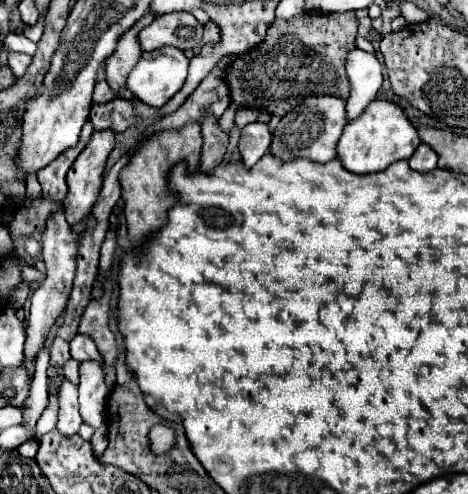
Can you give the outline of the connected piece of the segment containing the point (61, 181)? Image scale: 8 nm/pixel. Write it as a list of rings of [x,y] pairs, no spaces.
[[[88,121],[84,125],[84,133],[80,135],[78,145],[74,149],[70,149],[70,151],[64,151],[62,155],[58,155],[58,159],[54,159],[54,163],[46,165],[44,171],[38,171],[38,183],[42,185],[44,197],[48,197],[52,201],[62,201],[64,199],[64,195],[66,195],[66,171],[76,161],[82,147],[88,143],[92,131],[94,131],[94,127]]]

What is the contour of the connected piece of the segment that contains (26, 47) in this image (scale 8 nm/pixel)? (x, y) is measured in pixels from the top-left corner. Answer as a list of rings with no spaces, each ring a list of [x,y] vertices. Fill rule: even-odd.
[[[10,33],[6,37],[6,43],[8,43],[10,51],[18,51],[18,53],[26,53],[26,55],[34,55],[34,51],[36,51],[36,43],[26,39],[24,35],[12,35]]]

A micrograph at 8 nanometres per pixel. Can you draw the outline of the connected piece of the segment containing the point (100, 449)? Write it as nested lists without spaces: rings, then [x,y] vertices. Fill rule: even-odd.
[[[106,427],[94,431],[90,443],[92,443],[92,447],[94,447],[94,455],[100,457],[100,455],[104,453],[104,449],[106,449]]]

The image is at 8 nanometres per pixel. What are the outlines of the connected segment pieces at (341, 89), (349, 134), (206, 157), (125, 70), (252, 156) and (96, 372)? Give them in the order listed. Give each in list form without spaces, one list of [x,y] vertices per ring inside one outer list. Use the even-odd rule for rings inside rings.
[[[302,13],[288,21],[276,19],[268,31],[262,45],[252,47],[248,53],[236,55],[236,59],[226,67],[226,85],[230,89],[230,105],[248,107],[248,109],[260,109],[270,115],[282,117],[292,109],[292,105],[300,103],[302,99],[310,97],[314,87],[324,87],[324,91],[336,91],[340,99],[348,99],[350,95],[350,83],[348,75],[344,71],[344,61],[350,49],[354,49],[356,39],[356,19],[354,13],[332,13],[332,15],[310,15]]]
[[[372,101],[358,119],[354,119],[350,125],[344,127],[336,151],[338,151],[338,159],[350,173],[364,175],[364,173],[382,171],[394,161],[408,159],[418,145],[420,145],[420,137],[398,105],[388,101]]]
[[[206,115],[204,125],[202,125],[202,137],[204,137],[204,145],[202,145],[200,171],[202,173],[210,173],[224,159],[226,145],[228,145],[228,133],[220,131],[218,121],[212,119],[210,115]]]
[[[146,13],[144,19],[140,19],[130,31],[126,31],[126,35],[120,37],[116,51],[110,55],[110,59],[106,59],[106,83],[114,93],[122,93],[126,89],[126,77],[142,55],[136,35],[142,27],[150,25],[152,21],[154,21],[154,15]]]
[[[250,123],[242,129],[240,143],[238,143],[238,153],[240,153],[240,159],[242,159],[244,167],[250,169],[268,151],[270,139],[272,139],[272,135],[268,131],[268,125]]]
[[[98,361],[80,363],[80,415],[94,429],[106,423],[106,399],[110,387],[104,379],[104,367]]]

